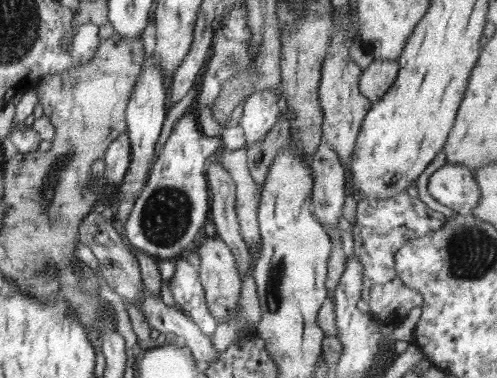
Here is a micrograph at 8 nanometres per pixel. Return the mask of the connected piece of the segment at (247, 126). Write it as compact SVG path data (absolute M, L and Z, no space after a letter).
M274 89L256 91L245 100L243 116L239 124L245 132L246 147L261 142L276 124L280 112L282 96Z

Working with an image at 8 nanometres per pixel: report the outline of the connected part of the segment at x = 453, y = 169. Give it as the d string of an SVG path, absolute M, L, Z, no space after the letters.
M447 163L436 170L429 178L427 190L434 200L456 212L471 214L480 202L474 172L464 164Z

